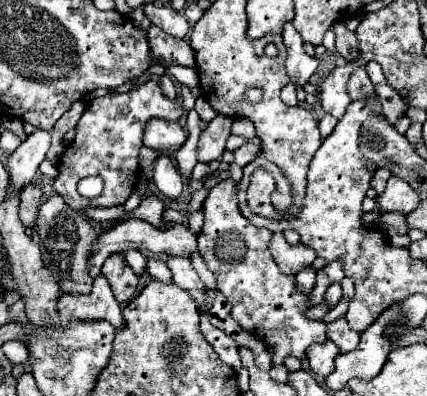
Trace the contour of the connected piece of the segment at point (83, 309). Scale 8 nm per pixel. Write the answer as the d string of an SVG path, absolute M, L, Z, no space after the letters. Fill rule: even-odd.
M97 275L89 295L61 295L57 301L61 323L71 319L105 319L117 329L123 325L121 303L113 297L111 285L103 275Z

